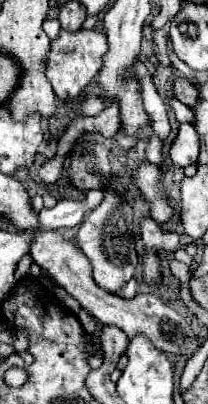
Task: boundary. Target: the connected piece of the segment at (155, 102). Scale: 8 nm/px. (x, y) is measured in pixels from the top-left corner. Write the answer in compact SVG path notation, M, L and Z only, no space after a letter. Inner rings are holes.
M137 61L135 67L133 67L133 73L137 75L137 81L139 81L139 87L141 87L141 99L143 99L143 107L145 107L145 113L149 117L149 123L153 127L153 133L165 141L165 137L169 135L169 119L167 119L167 109L165 109L165 103L163 99L159 97L159 93L155 91L155 85L153 85L153 75L149 73L149 69L145 67L143 61Z

